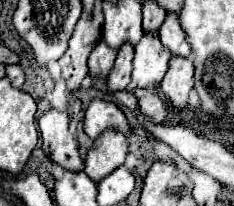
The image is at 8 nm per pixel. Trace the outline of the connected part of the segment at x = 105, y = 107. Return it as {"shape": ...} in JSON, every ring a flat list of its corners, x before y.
{"shape":[[94,99,88,109,86,109,86,117,84,117,84,133,90,139,98,139,98,135,102,135,106,129,116,129,120,133,124,133,126,137,134,135,130,123,126,121,122,109,118,109,114,103,110,101,100,101]]}

